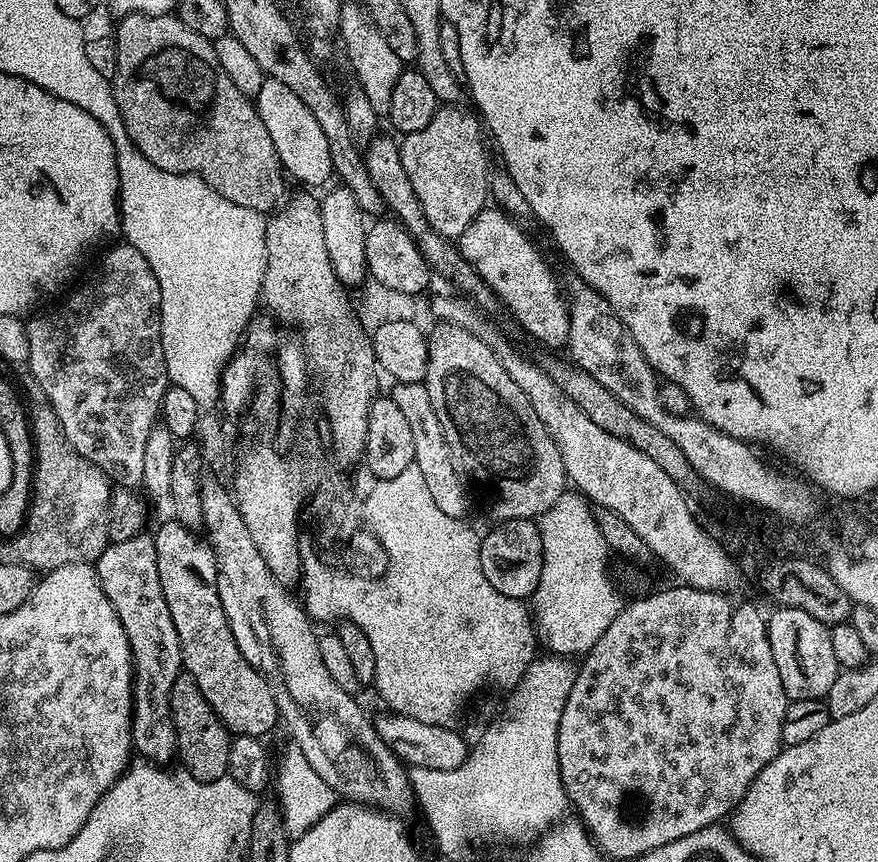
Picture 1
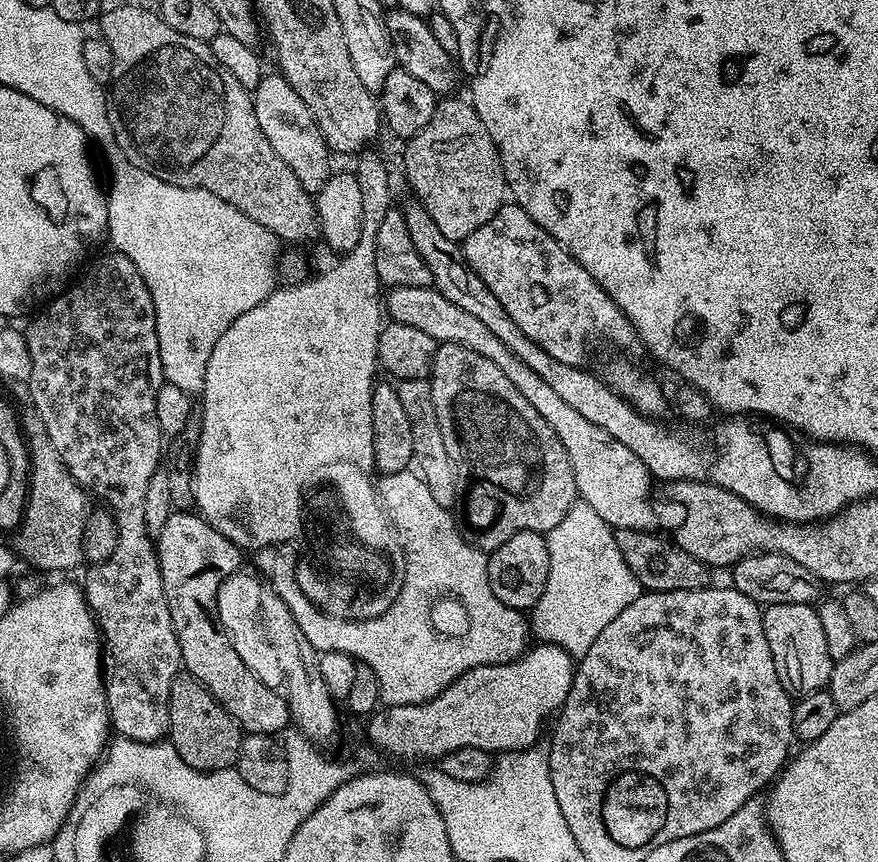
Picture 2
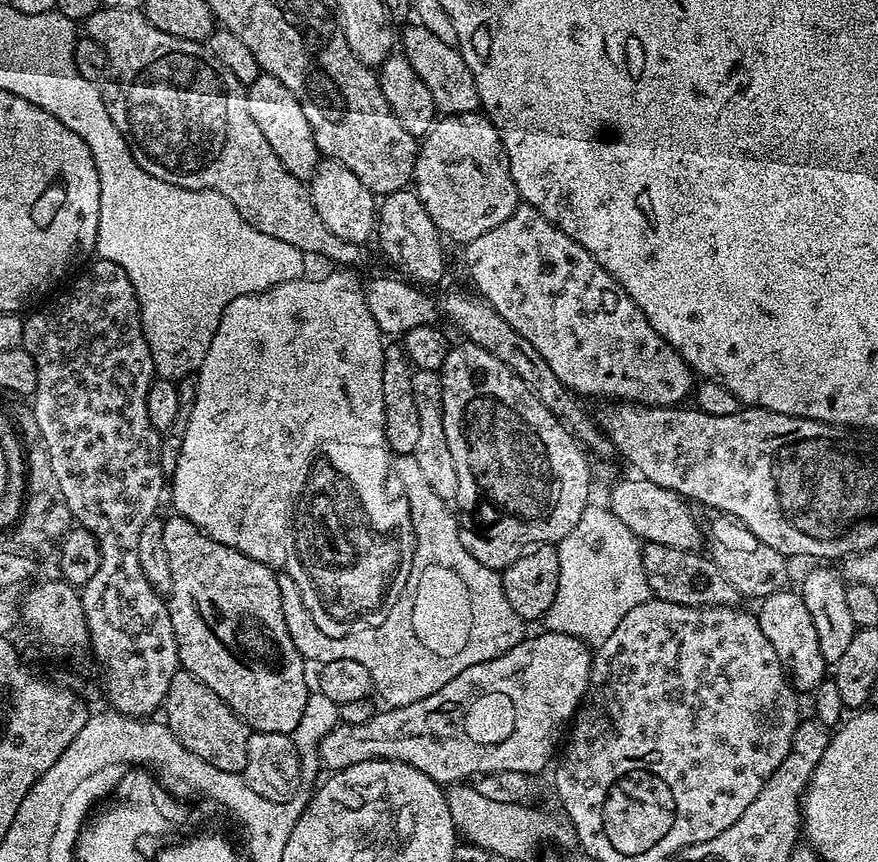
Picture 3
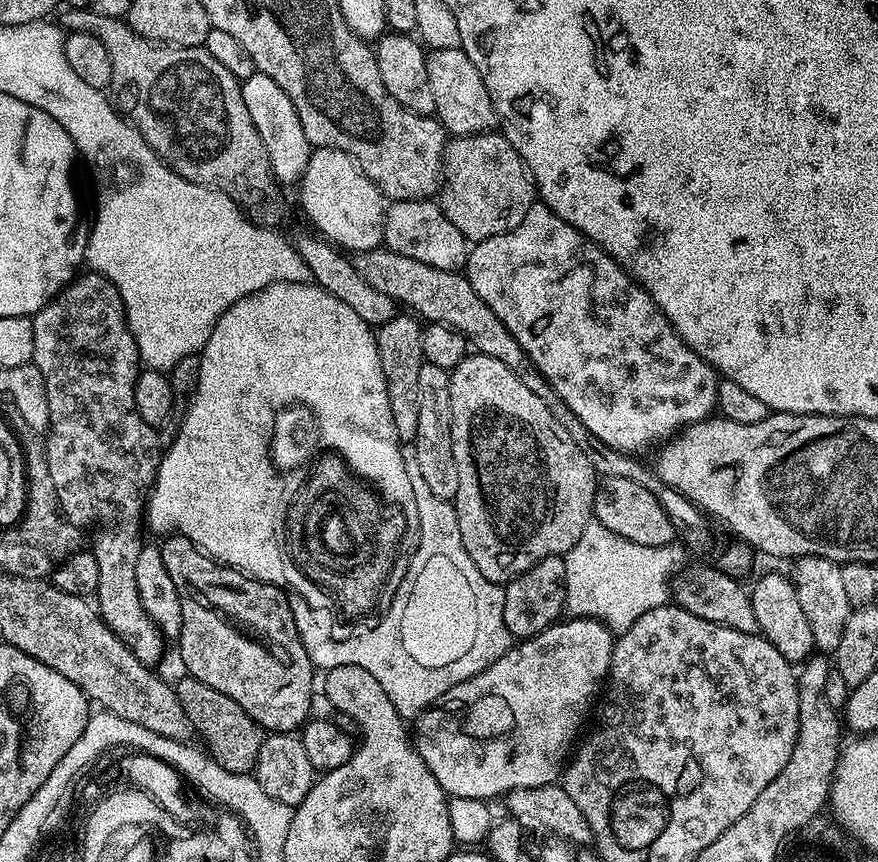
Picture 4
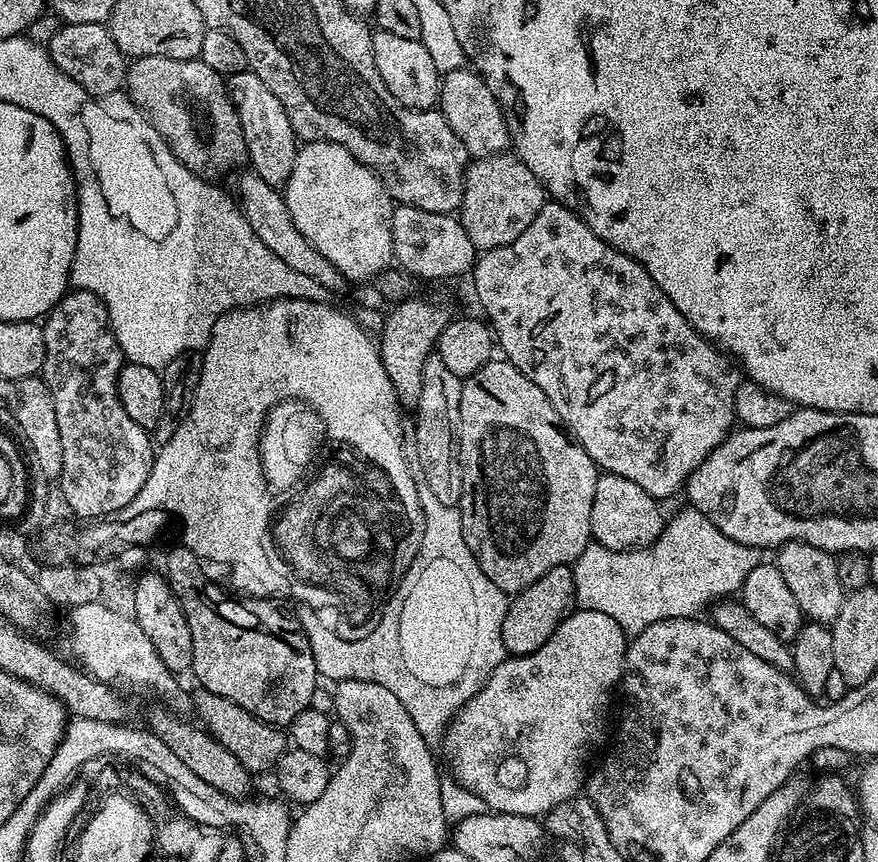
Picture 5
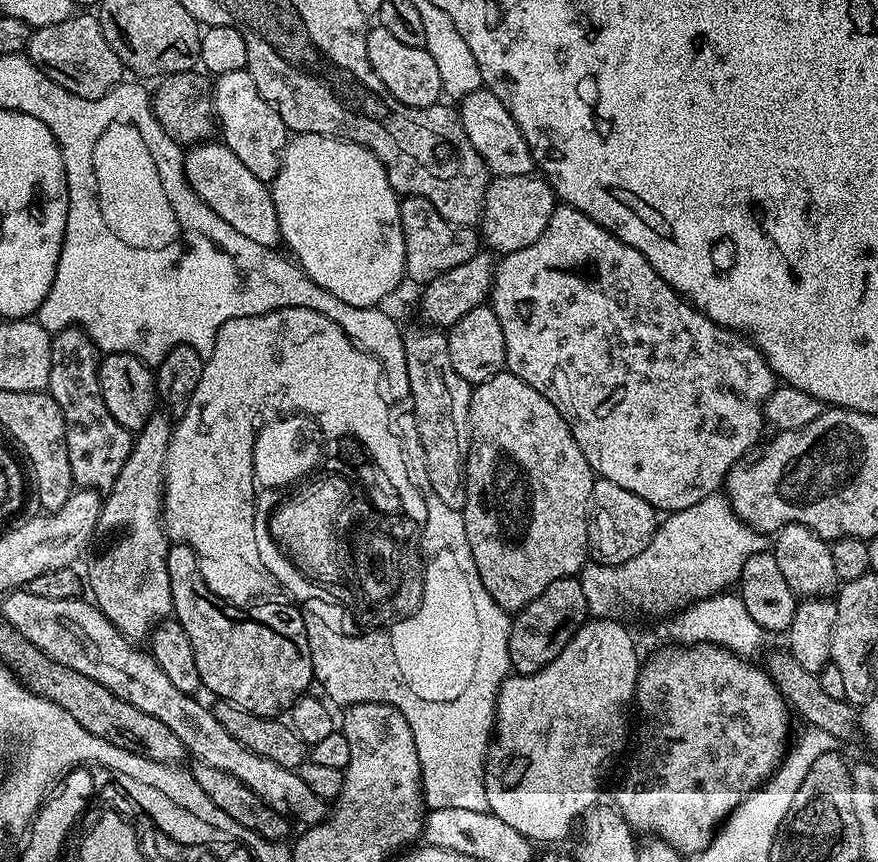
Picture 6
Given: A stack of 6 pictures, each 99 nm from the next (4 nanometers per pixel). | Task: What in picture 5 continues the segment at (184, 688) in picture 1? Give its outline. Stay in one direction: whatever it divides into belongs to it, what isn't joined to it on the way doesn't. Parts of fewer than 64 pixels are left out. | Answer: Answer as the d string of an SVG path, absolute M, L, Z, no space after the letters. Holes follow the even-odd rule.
M197 687L195 691L196 693L194 691L191 693L190 704L194 712L196 708L195 719L202 725L204 731L210 733L219 744L226 746L226 750L230 750L230 754L234 754L234 758L238 758L238 762L242 762L242 766L250 774L271 773L286 751L284 736L280 733L283 731L275 724L259 720L257 716L238 706L238 702L222 698L222 694L214 694L201 687Z

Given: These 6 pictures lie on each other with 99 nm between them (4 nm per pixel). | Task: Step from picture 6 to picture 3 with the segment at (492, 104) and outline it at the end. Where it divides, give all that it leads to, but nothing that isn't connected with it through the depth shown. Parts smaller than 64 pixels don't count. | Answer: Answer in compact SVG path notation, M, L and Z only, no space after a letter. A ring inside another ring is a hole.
M412 22L404 29L405 32L398 36L398 44L402 47L402 55L414 66L418 78L430 90L430 98L434 98L437 113L446 116L457 116L474 112L480 108L478 86L474 82L474 74L470 74L470 66L462 58L456 44L442 42L435 34L430 34L419 22ZM412 24L412 25L411 25ZM409 27L409 28L408 28ZM408 28L408 29L406 29Z

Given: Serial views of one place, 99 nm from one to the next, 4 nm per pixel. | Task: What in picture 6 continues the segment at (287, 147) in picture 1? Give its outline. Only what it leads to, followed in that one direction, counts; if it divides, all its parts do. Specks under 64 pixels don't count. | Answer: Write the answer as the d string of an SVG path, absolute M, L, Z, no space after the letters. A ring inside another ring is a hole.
M234 70L234 74L222 74L215 77L212 89L212 104L216 108L218 132L222 142L254 174L254 178L271 182L280 169L280 156L290 139L288 127L282 118L258 94L258 86L254 86L254 78L247 70Z

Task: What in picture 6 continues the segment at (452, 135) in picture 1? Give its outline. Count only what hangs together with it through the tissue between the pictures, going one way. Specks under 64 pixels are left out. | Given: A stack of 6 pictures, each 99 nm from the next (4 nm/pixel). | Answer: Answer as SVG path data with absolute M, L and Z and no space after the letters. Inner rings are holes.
M539 175L531 176L498 176L489 183L484 199L484 209L480 215L478 236L484 240L493 253L503 254L522 250L534 242L546 230L550 214L557 207L558 200L549 186L547 179Z

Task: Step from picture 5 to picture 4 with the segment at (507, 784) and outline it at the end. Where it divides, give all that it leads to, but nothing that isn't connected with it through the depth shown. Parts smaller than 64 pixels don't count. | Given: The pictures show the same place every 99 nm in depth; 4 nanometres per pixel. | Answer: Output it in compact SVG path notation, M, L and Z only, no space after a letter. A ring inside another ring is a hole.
M561 619L546 630L539 632L537 636L530 636L513 643L508 652L502 654L502 658L498 658L490 666L486 666L486 670L474 674L474 678L466 678L466 682L458 682L431 708L424 709L414 720L414 747L416 753L422 758L422 762L426 762L426 766L434 774L434 778L438 778L438 786L442 786L442 790L449 797L457 796L458 798L474 798L475 800L492 802L495 796L504 798L508 793L519 788L541 788L547 784L557 783L561 779L566 761L573 751L574 741L577 739L576 731L579 730L580 723L584 720L584 708L591 706L596 691L598 691L598 696L602 685L607 681L613 643L614 634L600 620Z

